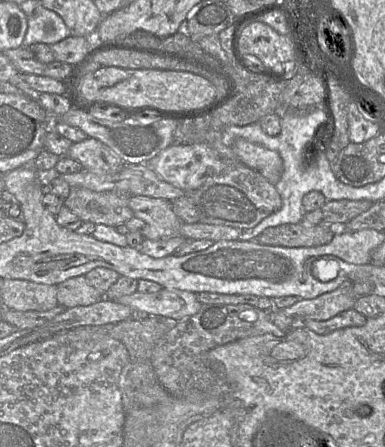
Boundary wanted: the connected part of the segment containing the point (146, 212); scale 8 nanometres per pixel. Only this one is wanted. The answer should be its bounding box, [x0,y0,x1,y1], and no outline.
[128,195,182,240]

